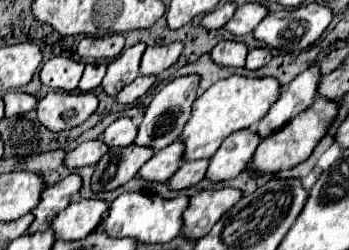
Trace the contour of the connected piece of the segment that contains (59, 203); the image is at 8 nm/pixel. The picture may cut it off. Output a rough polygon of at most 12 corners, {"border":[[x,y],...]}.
{"border":[[79,174],[47,186],[33,210],[33,234],[47,230],[57,212],[81,190]]}

